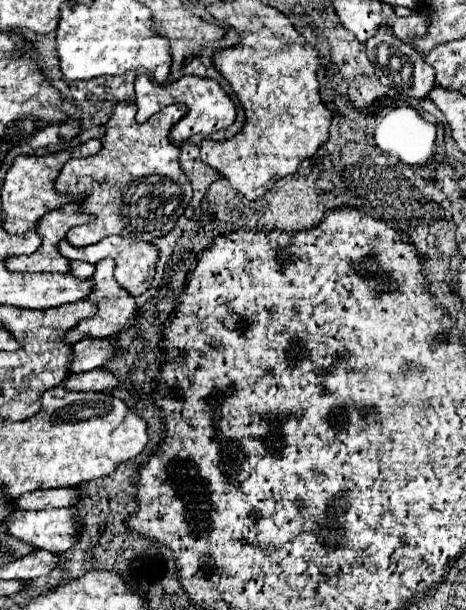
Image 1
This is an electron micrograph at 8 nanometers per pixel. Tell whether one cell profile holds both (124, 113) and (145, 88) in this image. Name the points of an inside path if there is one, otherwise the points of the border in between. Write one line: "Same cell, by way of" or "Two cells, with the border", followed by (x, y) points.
Two cells, with the border (135, 102), (137, 106), (135, 119), (137, 123), (141, 124), (149, 121), (152, 115), (158, 113), (160, 109), (168, 107), (168, 105), (182, 104)

